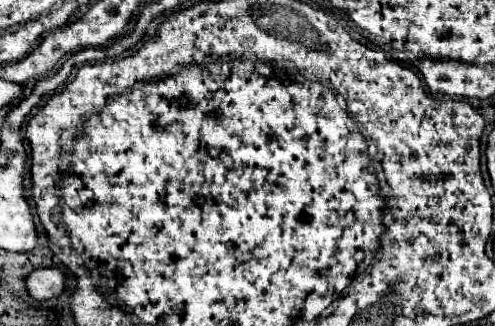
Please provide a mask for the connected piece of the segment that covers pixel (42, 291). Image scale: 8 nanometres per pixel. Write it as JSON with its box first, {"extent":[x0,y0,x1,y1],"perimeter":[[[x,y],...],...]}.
{"extent":[24,268,66,300],"perimeter":[[[40,268],[26,274],[24,282],[26,282],[26,292],[34,300],[50,300],[64,292],[66,276],[58,268]]]}

